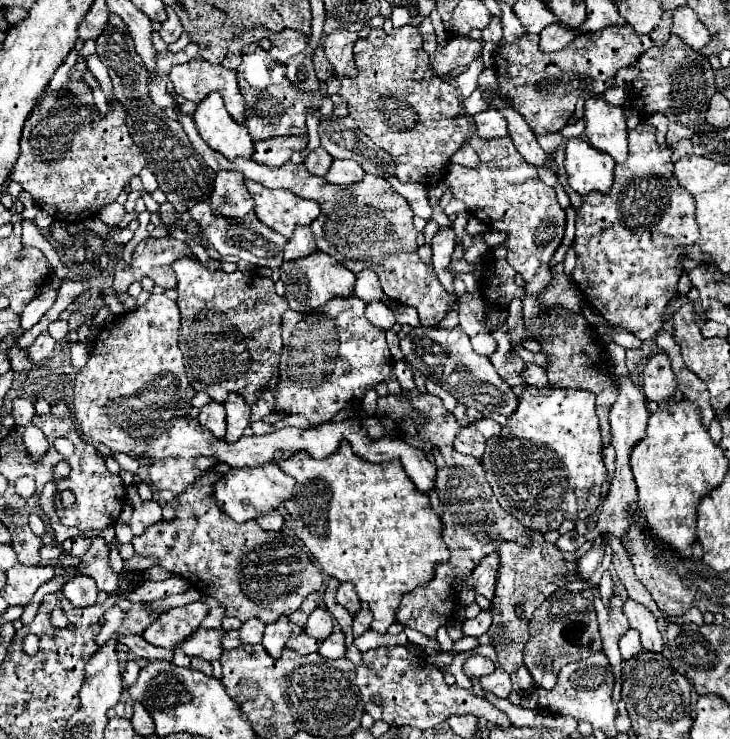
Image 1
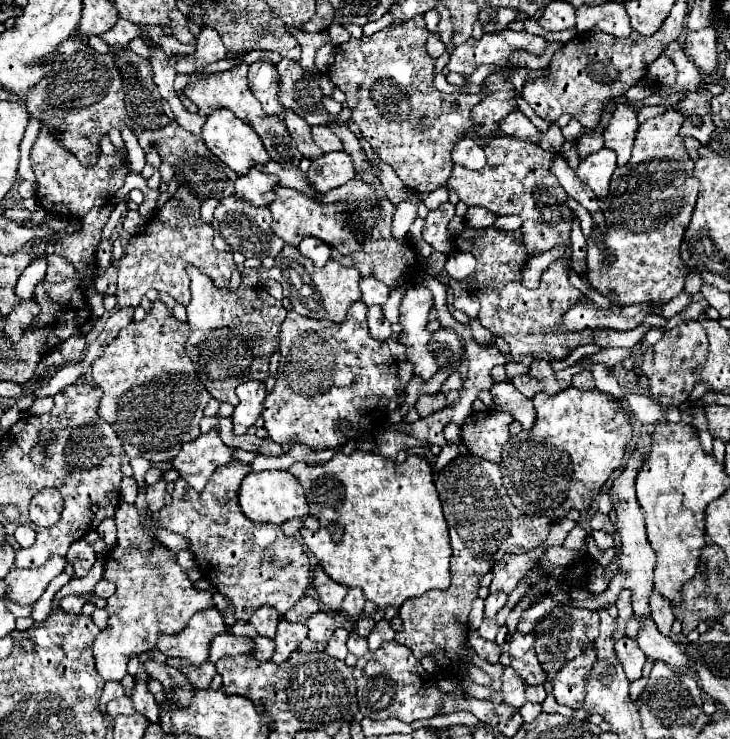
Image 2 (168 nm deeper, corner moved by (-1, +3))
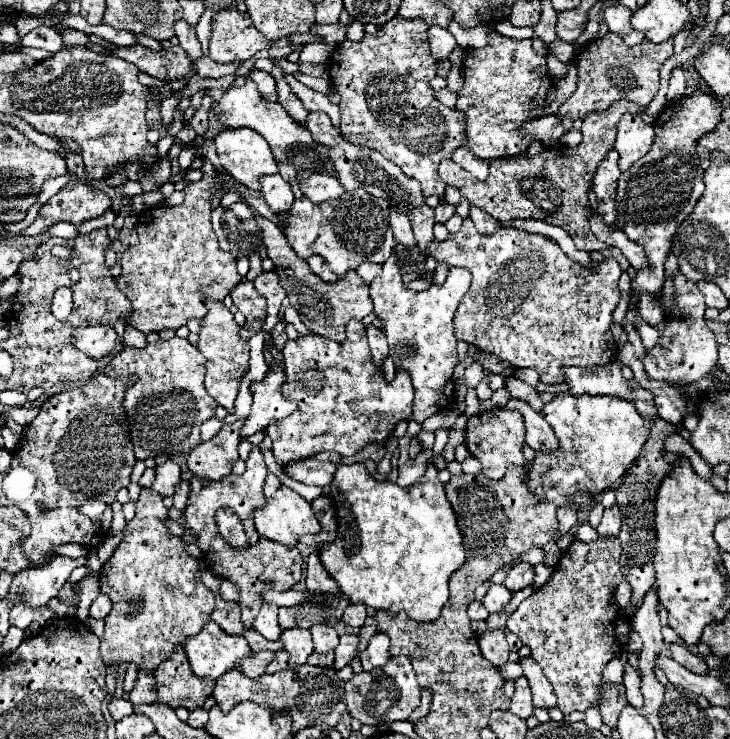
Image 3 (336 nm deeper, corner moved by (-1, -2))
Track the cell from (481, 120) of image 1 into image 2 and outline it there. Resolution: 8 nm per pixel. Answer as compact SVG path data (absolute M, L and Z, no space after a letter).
M513 111L509 113L501 123L501 131L513 139L525 139L525 141L535 141L539 137L539 129L521 113Z

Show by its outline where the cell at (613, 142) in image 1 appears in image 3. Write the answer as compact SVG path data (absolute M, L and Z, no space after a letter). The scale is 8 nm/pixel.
M625 114L617 126L615 150L619 152L619 170L625 172L639 156L647 154L653 144L653 126L645 124L639 114Z

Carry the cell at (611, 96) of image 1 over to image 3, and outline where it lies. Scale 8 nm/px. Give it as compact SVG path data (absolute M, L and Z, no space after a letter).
M571 129L559 139L561 146L576 147L581 143L582 133L578 130Z

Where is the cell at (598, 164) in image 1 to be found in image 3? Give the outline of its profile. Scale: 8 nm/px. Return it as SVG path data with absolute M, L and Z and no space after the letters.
M611 150L605 160L599 162L595 176L593 176L593 192L597 194L597 212L603 216L603 220L613 226L615 224L615 188L617 188L617 178L621 170L617 168L619 154Z

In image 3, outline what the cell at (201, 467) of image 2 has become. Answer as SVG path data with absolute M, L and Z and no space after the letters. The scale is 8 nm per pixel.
M243 420L225 424L211 440L195 446L187 456L189 472L203 482L215 482L229 476L231 466L239 458L237 444L241 440L239 436L241 426Z

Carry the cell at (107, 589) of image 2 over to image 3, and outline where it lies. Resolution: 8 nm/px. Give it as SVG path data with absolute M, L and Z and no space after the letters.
M99 594L91 604L91 616L93 618L105 618L109 614L109 610L111 610L111 600L105 594Z

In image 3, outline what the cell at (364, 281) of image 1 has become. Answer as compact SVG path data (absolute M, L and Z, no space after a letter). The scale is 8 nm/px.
M395 249L383 264L383 274L369 284L369 296L373 300L375 314L383 322L383 332L389 340L389 354L395 360L395 366L407 370L413 380L413 420L417 422L423 422L425 418L455 404L455 386L451 376L459 358L457 338L453 334L453 314L469 284L471 272L467 268L451 268L443 286L431 284L431 288L425 292L413 292L401 282L399 257Z

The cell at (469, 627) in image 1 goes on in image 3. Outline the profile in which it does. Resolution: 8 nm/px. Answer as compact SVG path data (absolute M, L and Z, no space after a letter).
M493 584L491 588L489 588L489 592L485 594L485 598L483 598L483 606L493 614L493 612L501 612L507 604L509 604L509 600L511 600L511 592L503 586L503 584Z

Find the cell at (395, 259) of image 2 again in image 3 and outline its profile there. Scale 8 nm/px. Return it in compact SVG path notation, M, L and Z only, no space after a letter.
M365 262L365 264L361 264L357 268L357 274L363 278L365 284L371 284L371 280L375 280L379 276L379 272L381 272L381 264L369 264L369 262Z

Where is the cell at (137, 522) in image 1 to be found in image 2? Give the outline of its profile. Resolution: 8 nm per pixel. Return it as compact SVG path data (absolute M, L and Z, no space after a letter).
M159 479L155 485L147 487L147 503L151 513L157 513L163 507L163 499L165 499L165 487L167 483L163 479Z

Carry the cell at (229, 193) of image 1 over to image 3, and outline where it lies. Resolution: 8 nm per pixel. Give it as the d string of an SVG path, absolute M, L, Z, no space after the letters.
M279 174L261 176L259 182L261 182L263 200L267 202L267 206L269 206L275 214L285 212L285 210L291 208L295 196L293 196L293 192L291 192L291 186L289 186Z

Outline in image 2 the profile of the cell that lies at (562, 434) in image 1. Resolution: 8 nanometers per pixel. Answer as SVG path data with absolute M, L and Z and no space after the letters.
M569 387L559 395L537 393L533 397L537 421L531 431L513 435L503 447L503 459L499 463L503 473L503 485L517 509L531 517L563 519L571 509L589 511L595 495L601 491L609 475L623 465L625 447L633 437L629 413L621 405L621 399L607 395L599 389L575 389Z

